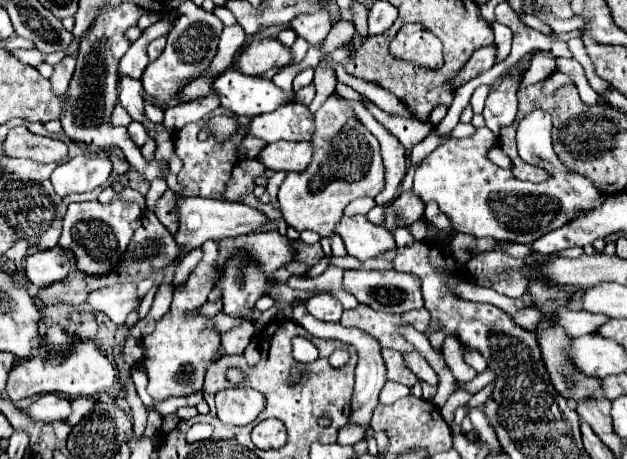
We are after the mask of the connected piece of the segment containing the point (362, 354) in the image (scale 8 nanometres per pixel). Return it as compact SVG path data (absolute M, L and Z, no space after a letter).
M340 325L340 341L354 345L358 351L356 365L356 387L352 395L352 413L348 423L366 429L370 423L372 411L378 405L378 395L386 383L386 367L380 355L380 343L370 339L370 335Z

